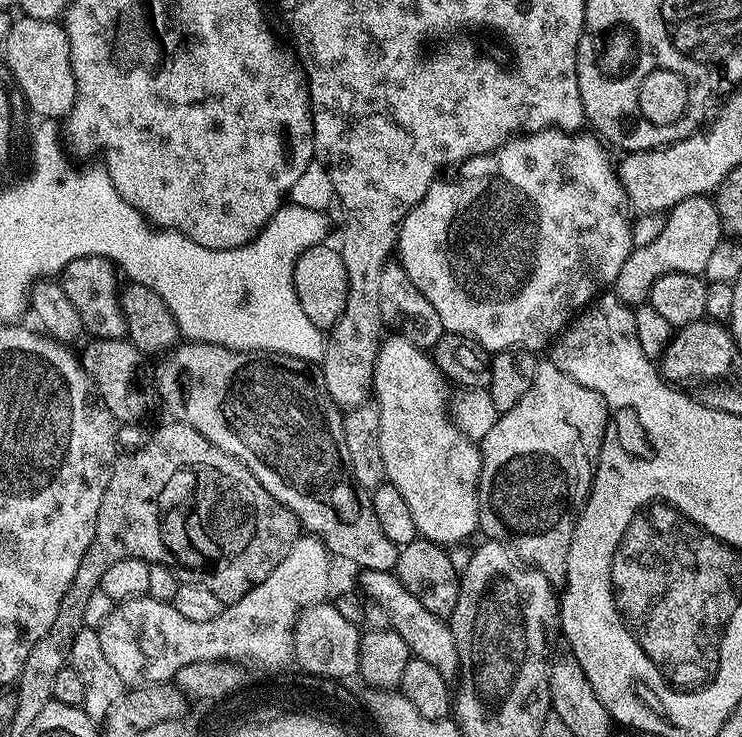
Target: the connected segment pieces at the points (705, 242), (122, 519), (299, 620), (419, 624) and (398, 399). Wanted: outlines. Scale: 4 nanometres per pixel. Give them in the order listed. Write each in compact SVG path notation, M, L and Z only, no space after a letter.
M711 195L686 198L686 202L678 202L678 206L674 206L667 213L662 234L658 234L658 238L654 238L654 242L650 242L650 246L633 247L626 262L622 262L622 270L614 285L615 295L629 306L639 306L647 301L654 282L658 282L658 278L662 278L666 274L681 272L700 276L706 270L706 262L710 262L710 254L714 254L714 250L721 242L722 229L715 199Z
M172 422L165 428L157 430L154 436L149 435L139 448L129 451L128 456L121 455L113 463L106 482L106 494L102 494L102 506L98 506L98 518L94 538L74 570L74 578L58 602L58 614L46 634L34 642L34 650L26 654L20 676L26 676L36 664L40 674L32 680L50 682L54 690L54 674L69 663L74 638L80 628L85 627L84 611L88 608L88 599L100 586L106 566L114 566L122 558L138 558L147 564L165 564L167 568L183 574L191 583L206 586L214 590L224 605L233 604L245 596L251 588L258 586L269 576L274 566L286 558L290 546L302 535L300 521L282 502L278 502L250 474L246 465L237 462L233 456L214 446L198 430L183 422Z
M317 602L315 604L308 605L307 608L301 611L300 615L296 617L296 626L292 634L292 644L294 647L294 660L295 663L300 663L305 673L309 676L323 676L325 678L348 678L348 676L353 672L353 674L359 673L360 671L360 638L362 632L361 629L354 622L346 622L346 618L342 618L342 614L338 614L335 603L332 602Z
M370 570L361 571L359 575L360 584L364 587L363 595L375 607L386 610L389 625L400 632L402 638L406 638L413 657L430 662L430 666L434 666L434 670L438 670L445 681L455 681L460 670L460 659L449 621L445 617L430 614L430 610L426 610L426 606L422 606L422 602L418 602L418 598L414 598L414 594L410 594L410 590L406 590L406 586L402 586L400 579L392 572Z
M388 335L381 339L372 375L374 403L380 412L382 462L387 483L394 485L402 498L406 498L406 506L410 506L410 514L414 514L414 526L423 539L441 546L460 544L477 535L480 527L479 447L461 432L459 424L450 415L450 404L448 408L448 400L444 397L446 377L440 373L440 367L432 361L431 355L414 346L414 342L405 336Z

